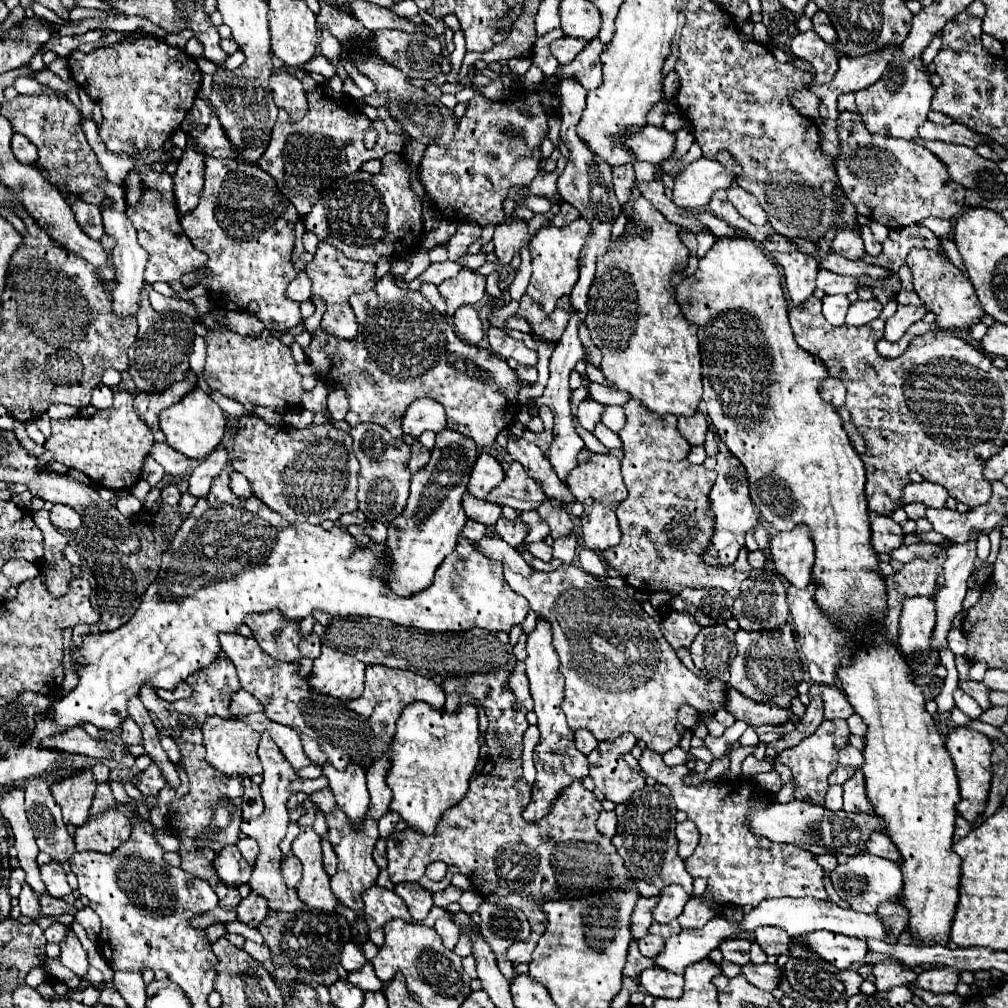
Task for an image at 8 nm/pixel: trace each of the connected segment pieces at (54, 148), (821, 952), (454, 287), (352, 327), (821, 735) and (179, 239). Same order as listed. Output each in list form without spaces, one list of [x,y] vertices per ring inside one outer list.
[[[49,90],[33,96],[19,94],[15,100],[3,102],[1,114],[11,122],[13,132],[23,134],[37,146],[37,164],[49,174],[49,182],[59,188],[63,198],[73,194],[89,204],[101,204],[105,200],[105,192],[101,190],[101,182],[107,180],[105,172],[81,130],[81,112],[67,94],[49,94]]]
[[[817,930],[815,934],[805,934],[805,936],[793,936],[795,942],[807,942],[807,948],[813,948],[813,952],[837,966],[837,968],[849,968],[853,962],[863,960],[867,954],[867,944],[861,938],[851,938],[843,934],[833,934],[825,930]]]
[[[465,268],[457,276],[439,284],[439,292],[447,302],[447,316],[453,316],[455,310],[463,304],[475,304],[485,294],[485,276]]]
[[[323,242],[319,244],[315,258],[307,264],[307,276],[313,282],[313,292],[319,294],[327,304],[327,312],[321,320],[321,326],[325,332],[329,332],[337,338],[345,338],[345,340],[351,340],[357,336],[357,320],[355,320],[355,314],[349,306],[349,296],[357,294],[357,292],[369,292],[371,288],[375,288],[373,274],[375,274],[373,264],[349,260],[335,246],[329,246]]]
[[[823,720],[821,726],[815,730],[815,734],[811,734],[809,738],[805,738],[801,744],[787,748],[783,752],[777,754],[775,764],[785,764],[791,768],[793,772],[793,782],[795,782],[795,798],[797,800],[809,800],[819,805],[823,805],[825,794],[829,788],[827,776],[835,770],[837,766],[837,752],[839,748],[843,748],[849,742],[849,726],[845,720]]]
[[[145,164],[131,170],[131,174],[125,178],[125,194],[127,194],[127,214],[133,222],[141,246],[149,254],[149,266],[145,270],[145,282],[153,284],[155,280],[171,282],[179,280],[183,274],[205,266],[205,254],[195,250],[195,246],[185,236],[179,214],[175,208],[175,196],[173,196],[173,178],[167,174],[155,174]]]

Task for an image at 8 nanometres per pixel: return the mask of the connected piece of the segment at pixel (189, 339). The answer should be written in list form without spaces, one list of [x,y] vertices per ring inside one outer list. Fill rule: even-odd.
[[[141,290],[141,306],[137,312],[139,334],[133,346],[129,348],[129,374],[141,392],[161,392],[173,382],[183,380],[189,370],[189,346],[193,344],[195,330],[193,320],[179,312],[157,314],[147,298],[147,290]]]

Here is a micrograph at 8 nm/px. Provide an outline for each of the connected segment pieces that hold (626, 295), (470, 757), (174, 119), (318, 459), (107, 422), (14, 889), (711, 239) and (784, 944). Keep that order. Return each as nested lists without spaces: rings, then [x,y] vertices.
[[[637,198],[629,220],[635,226],[633,234],[623,232],[617,242],[601,258],[597,258],[597,272],[593,286],[589,288],[589,314],[585,324],[591,332],[595,346],[603,352],[601,372],[615,382],[615,388],[629,392],[635,400],[641,400],[647,410],[661,416],[693,416],[703,394],[701,354],[697,340],[697,326],[693,326],[681,314],[681,308],[675,300],[675,288],[671,286],[673,268],[677,262],[689,260],[689,250],[679,238],[681,228],[673,226],[665,216],[657,214],[645,198]]]
[[[425,702],[405,706],[397,720],[391,750],[391,768],[385,778],[393,792],[389,808],[397,812],[407,826],[431,834],[441,814],[455,806],[469,788],[469,778],[479,760],[477,706],[473,702],[461,702],[453,714],[447,710],[433,710]]]
[[[139,38],[137,42],[119,42],[113,46],[97,48],[93,52],[71,52],[69,70],[73,80],[101,106],[103,124],[99,128],[99,136],[109,150],[115,152],[134,152],[157,148],[165,144],[165,140],[181,126],[185,114],[191,110],[199,86],[201,86],[201,70],[197,62],[179,48],[173,48],[157,38]]]
[[[241,416],[239,430],[233,440],[233,468],[241,472],[249,484],[253,494],[267,504],[271,510],[279,512],[289,522],[307,522],[321,524],[323,520],[339,520],[343,514],[357,510],[357,472],[359,462],[351,450],[351,436],[343,430],[333,428],[331,424],[311,424],[303,430],[291,428],[287,424],[269,426],[259,416]]]
[[[121,390],[121,392],[113,392],[113,406],[111,408],[97,410],[97,414],[91,418],[73,416],[73,418],[63,418],[63,420],[51,420],[51,438],[45,442],[45,448],[55,454],[57,462],[61,462],[69,468],[81,470],[95,484],[115,490],[115,492],[129,490],[139,480],[143,458],[149,454],[149,450],[153,446],[153,434],[151,434],[149,426],[145,426],[145,422],[141,422],[141,418],[137,418],[133,400],[135,400],[133,394]]]
[[[13,868],[13,870],[11,870],[11,876],[9,876],[9,894],[11,894],[13,898],[19,896],[23,882],[25,882],[23,870],[21,870],[21,868]]]
[[[701,230],[695,234],[697,236],[697,242],[699,242],[699,248],[697,248],[697,258],[703,258],[707,254],[707,250],[715,244],[715,236],[709,232],[709,230]]]
[[[763,926],[755,930],[755,942],[763,948],[765,954],[781,954],[789,950],[791,938],[785,930],[773,928],[773,926]]]

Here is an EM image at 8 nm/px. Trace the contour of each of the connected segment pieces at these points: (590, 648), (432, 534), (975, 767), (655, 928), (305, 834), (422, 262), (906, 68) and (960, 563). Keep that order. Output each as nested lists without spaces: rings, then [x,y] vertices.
[[[483,536],[473,546],[487,558],[499,560],[509,586],[527,598],[537,618],[551,624],[551,644],[559,654],[559,670],[565,678],[561,710],[571,730],[585,728],[599,742],[631,732],[649,750],[665,754],[681,740],[675,730],[681,704],[689,704],[703,714],[715,714],[725,708],[729,684],[703,680],[685,668],[675,650],[665,642],[653,616],[627,592],[609,588],[573,564],[561,564],[553,572],[535,572],[513,546],[497,536]]]
[[[445,428],[437,434],[429,464],[413,474],[407,506],[389,524],[389,536],[385,540],[385,552],[389,558],[389,588],[397,596],[417,594],[431,586],[435,570],[443,558],[453,552],[467,520],[461,508],[461,496],[467,492],[473,460],[477,460],[475,442],[455,430]]]
[[[955,728],[949,732],[947,742],[945,742],[955,768],[957,768],[957,778],[959,778],[959,788],[961,788],[961,802],[957,804],[957,812],[973,824],[977,816],[983,814],[985,804],[987,804],[987,794],[991,788],[991,742],[985,734],[979,734],[969,728]]]
[[[671,920],[667,924],[657,924],[653,922],[651,928],[649,928],[649,934],[657,934],[657,936],[663,936],[663,938],[669,938],[669,936],[675,936],[677,932],[681,932],[681,926],[677,920]]]
[[[307,800],[305,810],[307,814],[299,820],[299,836],[293,840],[293,852],[303,864],[303,878],[297,884],[297,894],[301,902],[305,902],[311,908],[331,912],[337,906],[337,898],[331,892],[329,876],[323,870],[323,858],[321,858],[321,836],[313,832],[313,820],[315,820],[315,806]]]
[[[419,250],[419,252],[413,254],[413,258],[411,258],[411,268],[403,274],[403,280],[405,280],[405,282],[411,282],[411,280],[417,278],[419,274],[423,274],[427,268],[429,268],[429,256],[427,256],[425,250]]]
[[[897,52],[897,58],[893,58],[885,74],[873,86],[855,92],[855,98],[863,124],[871,134],[913,140],[917,136],[917,128],[927,120],[933,94],[935,88],[929,82],[929,70],[923,66],[923,60],[915,58],[915,62],[905,62],[905,58]]]
[[[977,532],[971,534],[967,544],[953,544],[947,548],[947,558],[943,562],[945,584],[935,594],[937,622],[931,638],[935,652],[939,652],[947,644],[947,634],[953,628],[953,618],[961,612],[961,602],[967,592],[967,578],[973,574],[977,558],[975,540]]]

